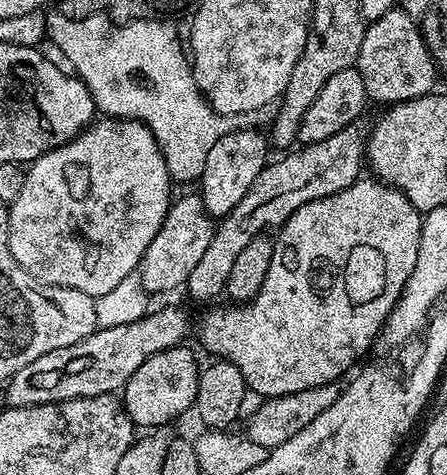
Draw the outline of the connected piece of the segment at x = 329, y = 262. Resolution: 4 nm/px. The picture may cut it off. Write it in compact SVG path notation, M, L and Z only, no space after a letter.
M371 176L360 177L358 182L333 196L325 196L321 200L305 204L305 208L297 208L297 212L289 216L287 223L278 227L279 238L275 242L273 260L269 264L269 272L265 272L265 284L261 284L257 296L246 304L227 304L227 307L216 305L214 308L204 309L207 311L199 322L200 344L216 359L232 362L241 372L241 376L245 376L248 391L255 393L256 390L263 398L289 396L289 392L305 392L305 388L317 388L330 382L338 383L339 377L380 337L389 312L397 304L413 272L413 264L417 264L422 223L423 214L396 186L388 186L386 182L380 182Z

